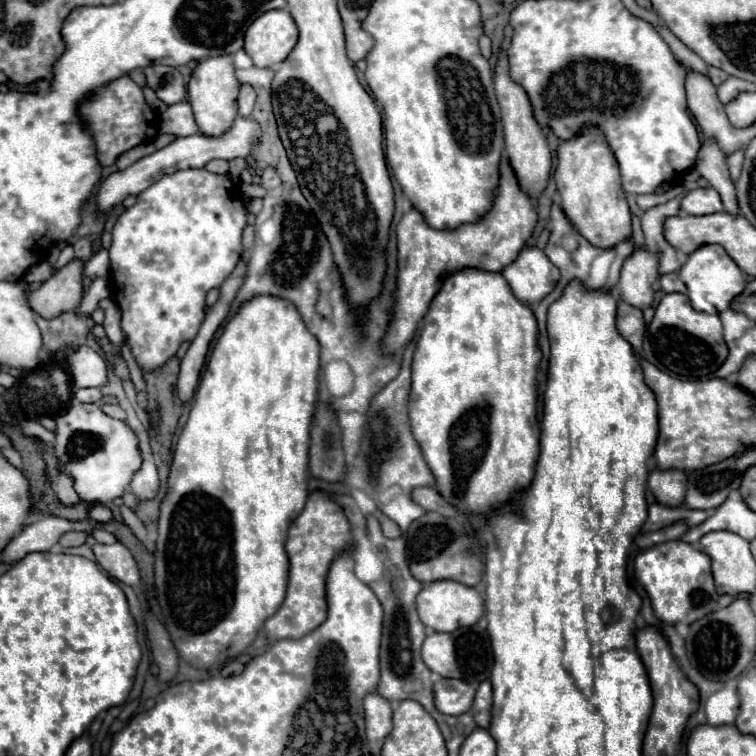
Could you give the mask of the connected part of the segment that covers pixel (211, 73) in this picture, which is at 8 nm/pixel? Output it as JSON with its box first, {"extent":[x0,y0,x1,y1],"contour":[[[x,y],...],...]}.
{"extent":[188,56,240,136],"contour":[[[208,56],[196,64],[188,82],[188,102],[194,110],[200,132],[206,136],[220,136],[220,132],[226,132],[232,126],[238,112],[238,92],[240,82],[230,56]]]}

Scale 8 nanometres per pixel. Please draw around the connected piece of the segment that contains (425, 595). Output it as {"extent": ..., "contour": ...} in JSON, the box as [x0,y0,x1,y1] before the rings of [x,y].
{"extent":[416,580,484,632],"contour":[[[438,580],[438,582],[432,582],[432,584],[424,586],[424,590],[418,594],[416,608],[418,608],[420,620],[428,628],[432,628],[436,632],[454,632],[456,628],[472,626],[482,618],[484,600],[482,600],[480,592],[472,586],[460,584],[456,580]]]}

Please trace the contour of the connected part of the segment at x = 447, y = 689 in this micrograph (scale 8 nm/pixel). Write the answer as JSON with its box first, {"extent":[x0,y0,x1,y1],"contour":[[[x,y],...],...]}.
{"extent":[434,680,476,716],"contour":[[[440,680],[434,684],[434,696],[436,696],[436,708],[442,714],[460,716],[470,712],[476,688],[466,680]]]}

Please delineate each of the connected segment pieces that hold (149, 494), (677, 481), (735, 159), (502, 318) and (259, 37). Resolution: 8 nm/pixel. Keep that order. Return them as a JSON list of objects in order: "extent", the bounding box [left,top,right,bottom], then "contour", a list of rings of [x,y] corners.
[{"extent":[130,460,158,500],"contour":[[[144,460],[140,470],[134,474],[130,490],[140,498],[140,500],[152,500],[158,494],[158,470],[152,460]]]},{"extent":[648,468,686,506],"contour":[[[654,468],[648,476],[648,488],[654,492],[654,496],[660,504],[682,506],[680,500],[684,500],[684,480],[686,480],[684,470]]]},{"extent":[726,150,744,182],"contour":[[[736,150],[734,154],[730,154],[730,156],[726,158],[726,164],[728,164],[728,170],[730,170],[730,180],[732,180],[732,182],[736,182],[738,176],[740,176],[742,160],[744,160],[744,152],[742,152],[742,150]]]},{"extent":[410,268,542,514],"contour":[[[462,268],[452,274],[448,274],[434,296],[426,316],[420,320],[420,336],[418,336],[418,346],[414,352],[412,360],[412,392],[410,392],[410,422],[412,422],[412,432],[416,440],[420,440],[424,458],[428,460],[428,466],[432,468],[432,474],[436,476],[436,490],[450,502],[454,504],[462,514],[488,514],[508,502],[508,498],[526,488],[532,482],[534,476],[534,466],[538,458],[538,438],[540,438],[540,428],[536,422],[536,372],[538,372],[538,362],[542,360],[542,352],[538,346],[538,326],[534,312],[528,304],[520,302],[504,276],[500,272],[486,272],[480,268]]]},{"extent":[244,10,298,68],"contour":[[[270,10],[256,18],[244,36],[244,50],[258,68],[280,64],[298,40],[298,30],[286,10]]]}]

